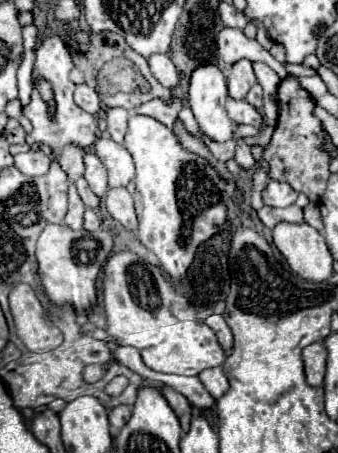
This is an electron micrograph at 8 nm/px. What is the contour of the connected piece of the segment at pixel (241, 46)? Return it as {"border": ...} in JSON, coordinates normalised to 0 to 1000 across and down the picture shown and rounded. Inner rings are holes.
{"border":[[[663,62],[645,75],[645,119],[669,141],[692,141],[716,128],[734,128],[746,137],[793,141],[805,155],[817,155],[817,163],[828,172],[852,168],[840,146],[822,132],[811,132],[793,110],[781,110],[757,88],[728,84],[722,71],[698,66],[698,62]]]}

